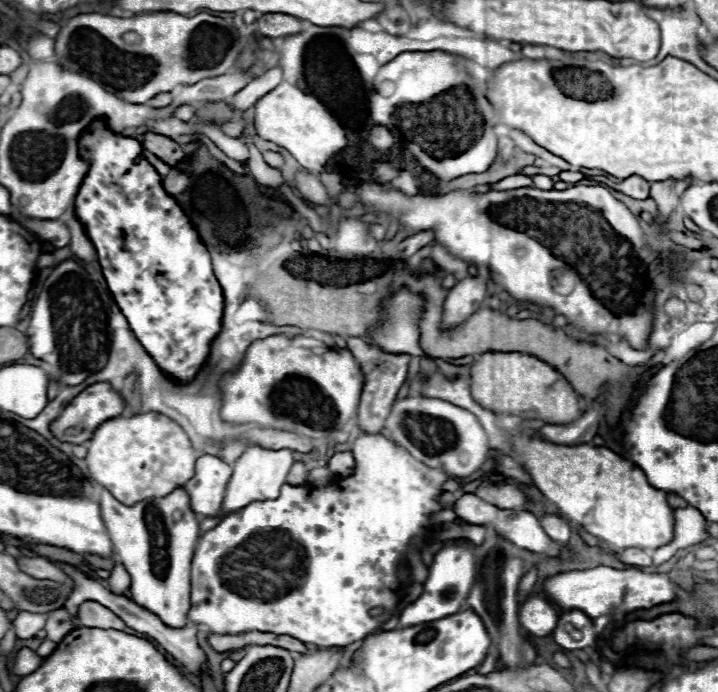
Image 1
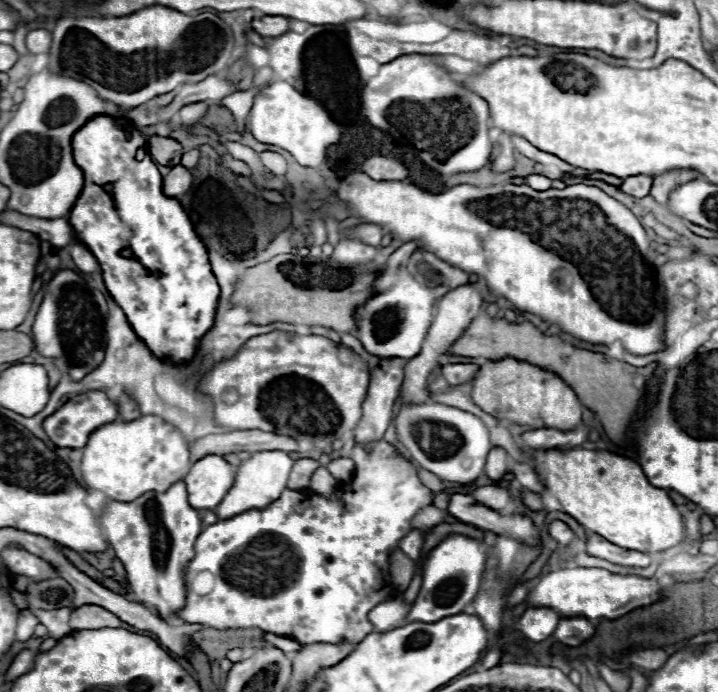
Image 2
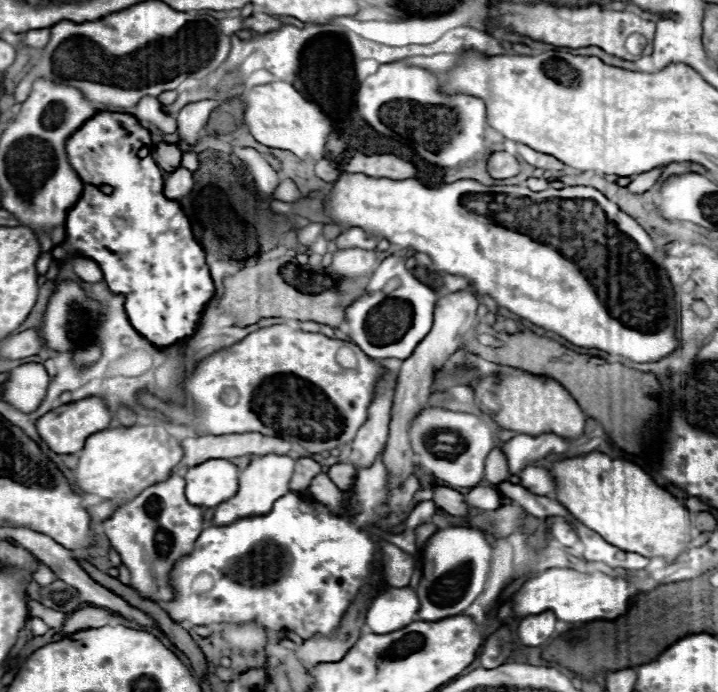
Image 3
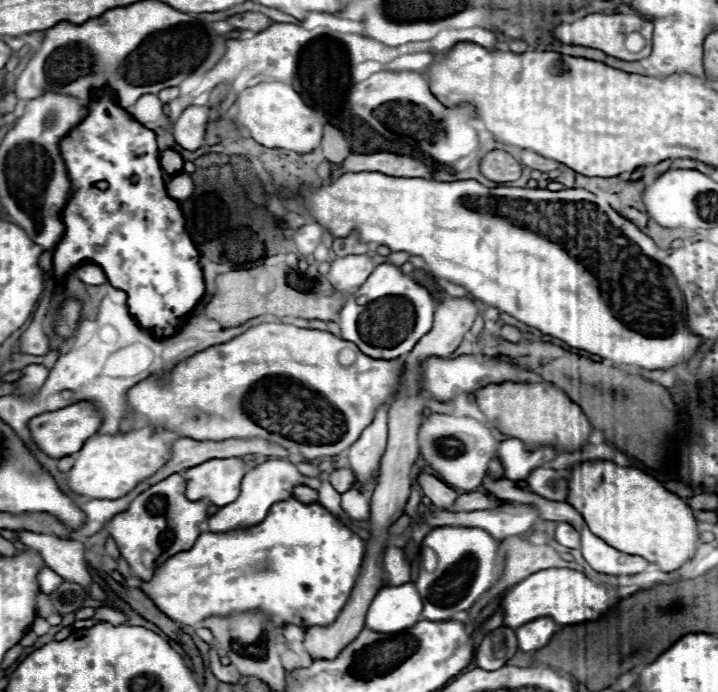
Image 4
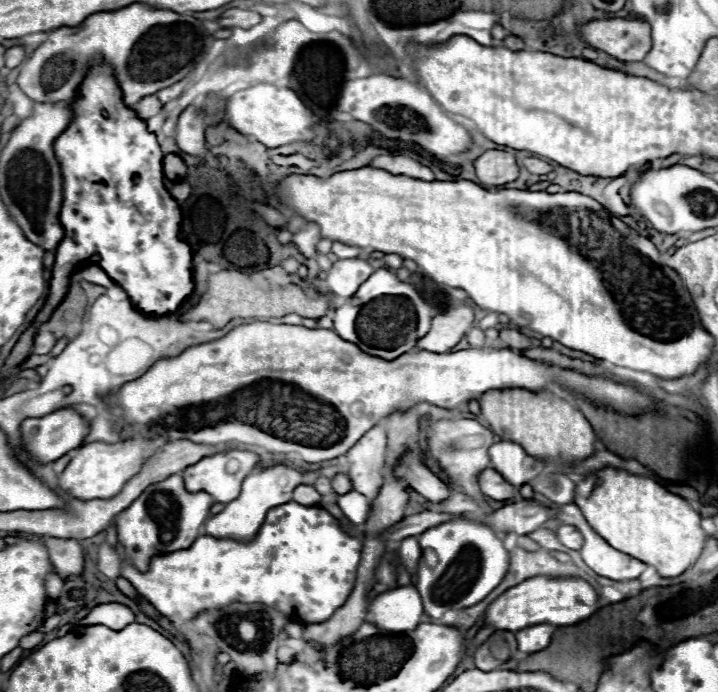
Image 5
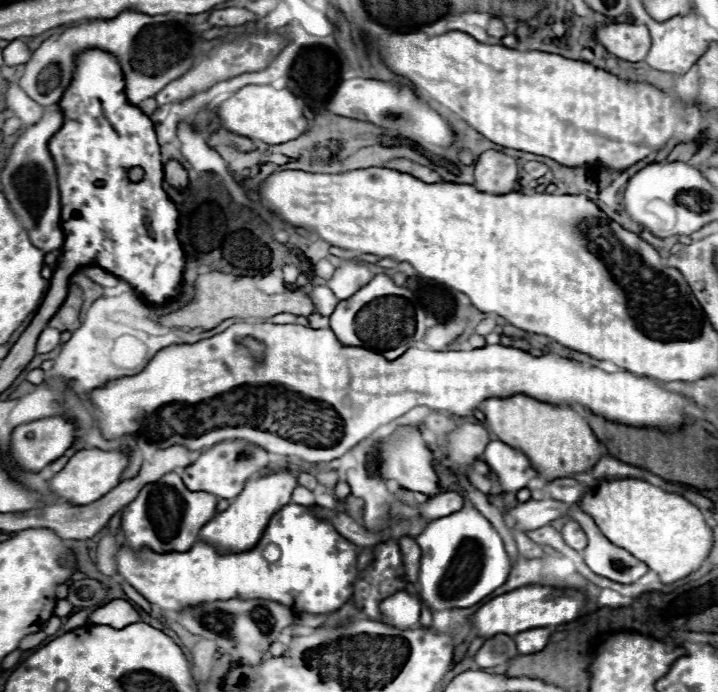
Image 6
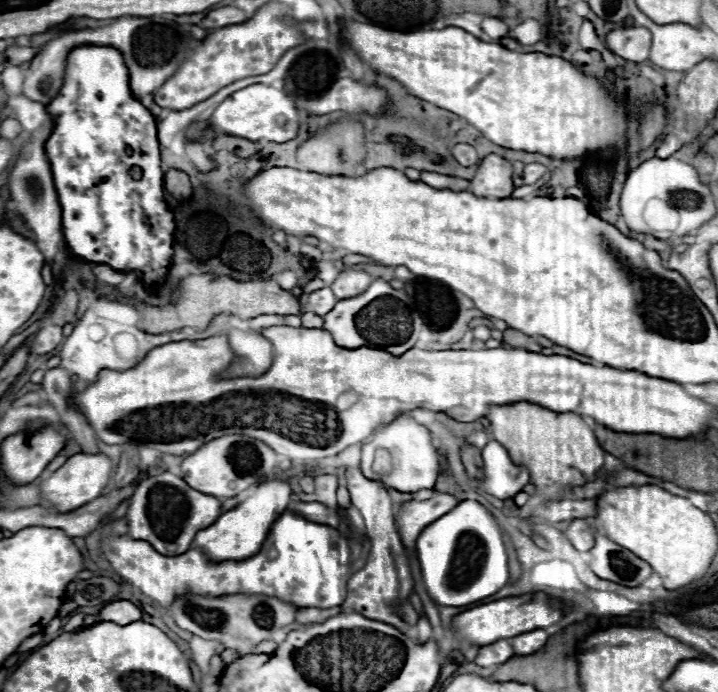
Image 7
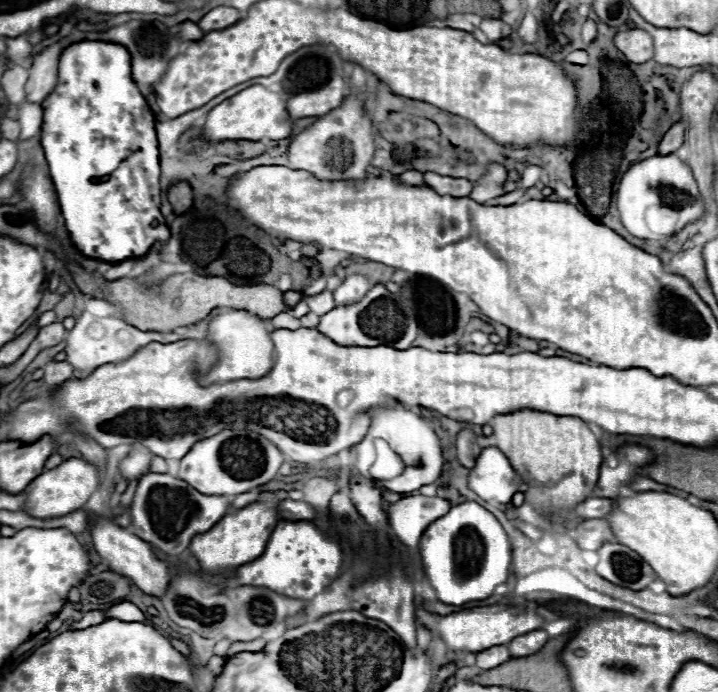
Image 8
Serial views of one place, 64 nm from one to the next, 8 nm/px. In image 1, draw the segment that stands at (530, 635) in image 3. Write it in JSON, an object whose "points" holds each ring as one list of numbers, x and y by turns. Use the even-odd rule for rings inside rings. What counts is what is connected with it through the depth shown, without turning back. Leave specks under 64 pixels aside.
{"points":[[542,596,528,598,520,608,520,624,534,636,548,636,558,622,552,604]]}

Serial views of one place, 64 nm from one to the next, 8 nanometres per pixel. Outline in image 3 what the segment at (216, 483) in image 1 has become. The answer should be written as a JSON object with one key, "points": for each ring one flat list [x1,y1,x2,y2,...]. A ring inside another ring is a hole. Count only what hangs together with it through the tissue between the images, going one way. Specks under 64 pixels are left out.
{"points":[[210,458,186,472,186,498,194,506,216,508,238,490,238,468,224,458]]}

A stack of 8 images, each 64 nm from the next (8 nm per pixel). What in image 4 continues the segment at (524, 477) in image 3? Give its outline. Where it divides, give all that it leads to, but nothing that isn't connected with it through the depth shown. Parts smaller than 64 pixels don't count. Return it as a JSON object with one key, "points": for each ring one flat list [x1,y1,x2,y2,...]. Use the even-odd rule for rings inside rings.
{"points":[[536,468,534,472,530,472,526,482,528,482,530,492,540,494,540,496,544,496,548,500,562,502,566,498,566,494,568,494,566,480,560,476,560,472,550,470,550,468]]}

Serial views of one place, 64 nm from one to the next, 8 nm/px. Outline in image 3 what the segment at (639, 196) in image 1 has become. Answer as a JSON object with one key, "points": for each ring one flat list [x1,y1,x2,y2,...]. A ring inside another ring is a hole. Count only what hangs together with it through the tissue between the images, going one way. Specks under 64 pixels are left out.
{"points":[[654,168,654,170,650,170,650,172,638,174,638,176,632,178,632,182,630,182,626,188,628,188,630,192,634,192,634,194,644,194,644,192,648,192,648,190,656,184,656,180,658,180,660,174,662,174,662,168]]}

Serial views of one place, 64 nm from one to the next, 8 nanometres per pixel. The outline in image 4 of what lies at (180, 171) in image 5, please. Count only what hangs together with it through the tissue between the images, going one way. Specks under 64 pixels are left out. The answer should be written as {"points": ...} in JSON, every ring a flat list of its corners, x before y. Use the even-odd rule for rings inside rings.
{"points":[[172,148,160,150,160,166,162,166,162,170,166,174,180,172,182,170,182,164,184,164,184,160,182,160,182,156,176,150,172,150]]}

